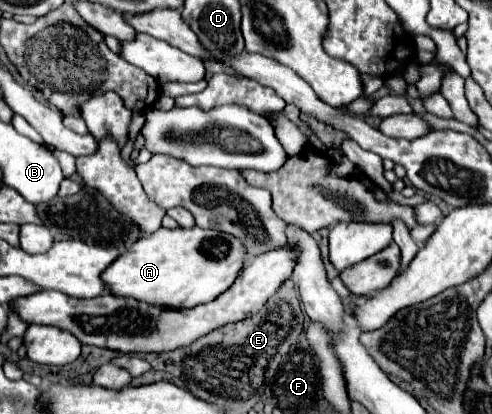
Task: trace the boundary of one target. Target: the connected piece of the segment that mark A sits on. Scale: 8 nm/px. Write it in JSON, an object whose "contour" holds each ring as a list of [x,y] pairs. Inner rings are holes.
{"contour":[[[160,228],[140,238],[132,250],[124,252],[112,266],[104,270],[104,282],[116,296],[132,296],[148,300],[148,304],[164,304],[166,308],[194,308],[212,302],[226,292],[246,260],[244,244],[218,230],[192,228]]]}

